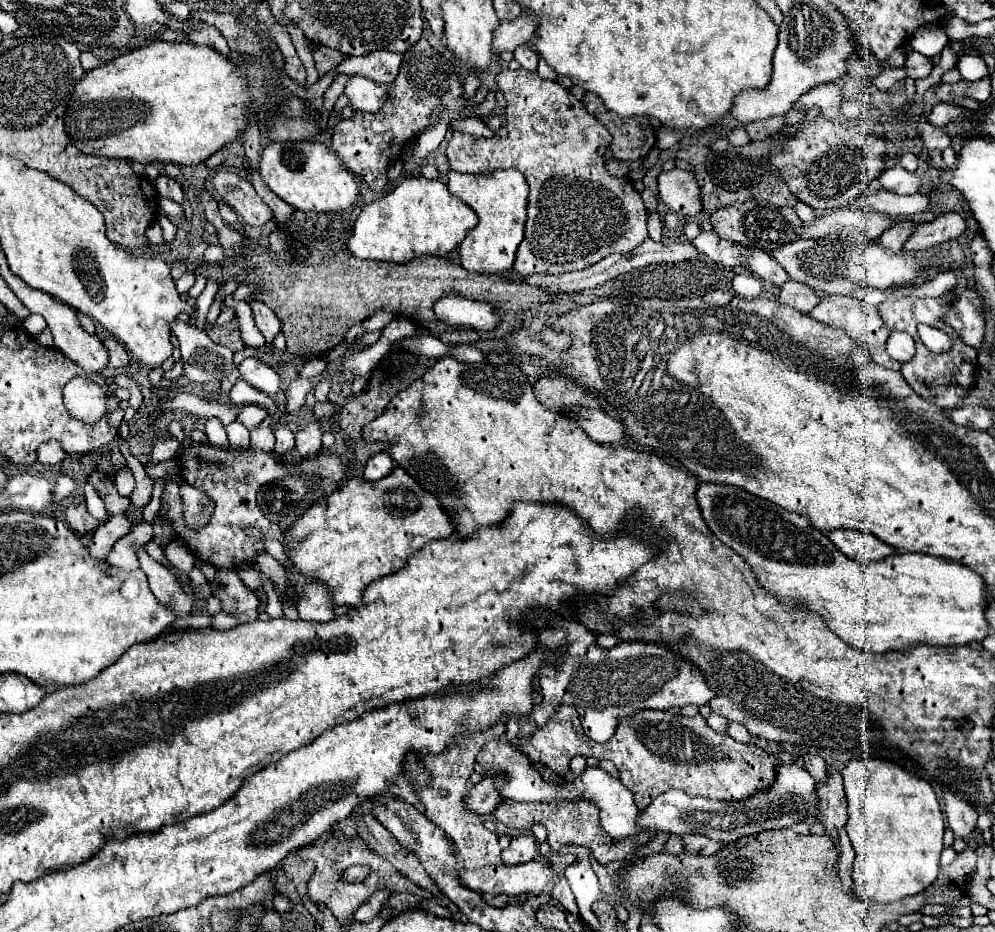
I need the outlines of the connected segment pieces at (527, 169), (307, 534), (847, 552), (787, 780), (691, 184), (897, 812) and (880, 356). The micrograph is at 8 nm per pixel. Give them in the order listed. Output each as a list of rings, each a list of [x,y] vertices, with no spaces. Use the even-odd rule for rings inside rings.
[[[518,68],[518,70],[504,70],[498,74],[496,84],[500,88],[500,92],[504,94],[506,102],[508,102],[508,124],[506,130],[508,134],[504,138],[494,136],[490,140],[486,138],[472,138],[470,134],[462,134],[462,132],[452,132],[452,138],[448,142],[448,162],[450,168],[456,172],[466,172],[466,174],[478,174],[478,172],[490,172],[494,168],[516,168],[524,174],[528,186],[530,186],[530,194],[528,194],[528,220],[526,220],[526,230],[524,230],[524,240],[516,252],[516,260],[514,260],[514,272],[522,274],[522,276],[530,276],[530,274],[566,274],[566,272],[574,272],[574,270],[584,270],[596,262],[600,262],[602,258],[606,258],[608,254],[628,254],[630,250],[634,250],[636,246],[640,246],[646,238],[648,238],[648,228],[646,228],[646,220],[648,220],[648,212],[644,208],[644,202],[640,198],[640,194],[634,190],[632,181],[628,177],[610,176],[604,168],[604,160],[598,156],[598,148],[600,146],[608,146],[612,136],[608,132],[608,128],[604,124],[600,124],[592,114],[586,112],[584,104],[580,100],[576,100],[566,88],[562,88],[560,84],[552,82],[552,80],[542,80],[536,72]]]
[[[394,468],[392,474],[376,482],[368,482],[362,476],[350,478],[330,496],[310,502],[308,510],[304,510],[288,528],[288,534],[284,534],[282,544],[284,554],[292,562],[292,570],[304,574],[308,580],[324,582],[330,588],[332,604],[358,606],[362,590],[372,580],[398,572],[406,566],[408,556],[420,550],[426,542],[450,538],[452,532],[452,522],[448,516],[444,516],[436,498],[422,490],[420,484],[412,476],[408,476],[404,468]]]
[[[832,530],[826,536],[844,556],[858,562],[880,560],[896,552],[892,546],[884,546],[876,536],[864,534],[862,530]]]
[[[794,764],[778,766],[778,778],[774,786],[758,796],[746,798],[744,802],[708,802],[708,798],[692,798],[680,790],[668,790],[660,794],[646,810],[636,818],[636,824],[646,832],[666,834],[702,834],[712,840],[732,842],[744,836],[752,836],[764,830],[788,828],[796,822],[814,820],[818,810],[816,782],[814,778]]]
[[[674,168],[658,174],[658,194],[662,202],[676,214],[692,218],[702,212],[700,188],[694,172]]]
[[[850,760],[842,778],[850,816],[846,832],[856,850],[852,870],[856,896],[888,904],[926,890],[938,876],[944,836],[944,816],[934,788],[886,760]]]
[[[824,296],[822,302],[816,306],[816,310],[810,312],[810,316],[814,320],[822,322],[822,324],[828,324],[828,326],[834,326],[838,330],[844,330],[848,336],[852,336],[852,340],[856,344],[862,344],[862,348],[866,348],[872,354],[872,358],[874,358],[876,364],[880,364],[884,368],[900,370],[902,364],[898,360],[890,358],[888,352],[886,352],[886,340],[890,336],[890,330],[884,326],[884,322],[882,322],[882,318],[880,318],[880,314],[878,314],[876,308],[866,306],[860,300],[856,300],[856,298],[852,300],[850,296]]]

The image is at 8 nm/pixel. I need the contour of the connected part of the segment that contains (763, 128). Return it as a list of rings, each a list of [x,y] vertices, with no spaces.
[[[776,116],[776,118],[766,118],[766,120],[756,120],[752,124],[746,126],[746,132],[750,136],[750,140],[766,140],[772,134],[776,134],[780,128],[784,128],[784,118]]]

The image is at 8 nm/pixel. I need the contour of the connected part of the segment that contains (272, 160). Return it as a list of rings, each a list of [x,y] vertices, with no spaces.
[[[274,142],[260,158],[260,176],[284,202],[304,212],[338,212],[356,202],[358,184],[354,174],[322,142]]]

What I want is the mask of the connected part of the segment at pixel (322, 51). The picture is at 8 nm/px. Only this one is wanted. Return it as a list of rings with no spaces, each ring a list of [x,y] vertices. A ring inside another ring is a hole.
[[[316,44],[314,46],[314,62],[316,62],[316,70],[320,76],[324,76],[326,72],[334,70],[346,56],[340,54],[338,50],[334,48],[326,48],[322,44]]]

